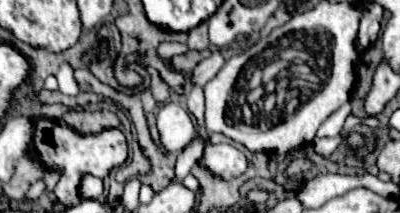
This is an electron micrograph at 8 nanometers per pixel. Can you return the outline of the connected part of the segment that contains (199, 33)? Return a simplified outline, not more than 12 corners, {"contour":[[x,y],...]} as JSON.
{"contour":[[206,22],[188,32],[190,50],[206,50],[208,28]]}

